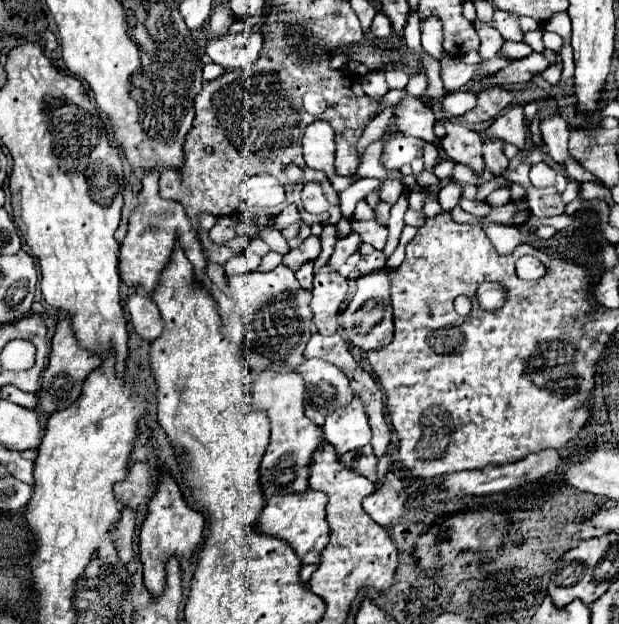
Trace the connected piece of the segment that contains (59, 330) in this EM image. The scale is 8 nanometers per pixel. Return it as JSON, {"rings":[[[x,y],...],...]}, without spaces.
{"rings":[[[64,318],[56,324],[56,334],[52,338],[52,352],[50,352],[50,360],[48,360],[48,368],[44,370],[42,376],[42,388],[38,392],[38,402],[42,406],[42,410],[46,414],[54,414],[56,410],[64,410],[68,408],[72,402],[76,402],[80,398],[80,390],[82,384],[86,380],[86,376],[98,368],[102,364],[102,358],[96,354],[86,352],[84,348],[80,348],[80,344],[74,338],[74,332],[70,328],[70,320]]]}

